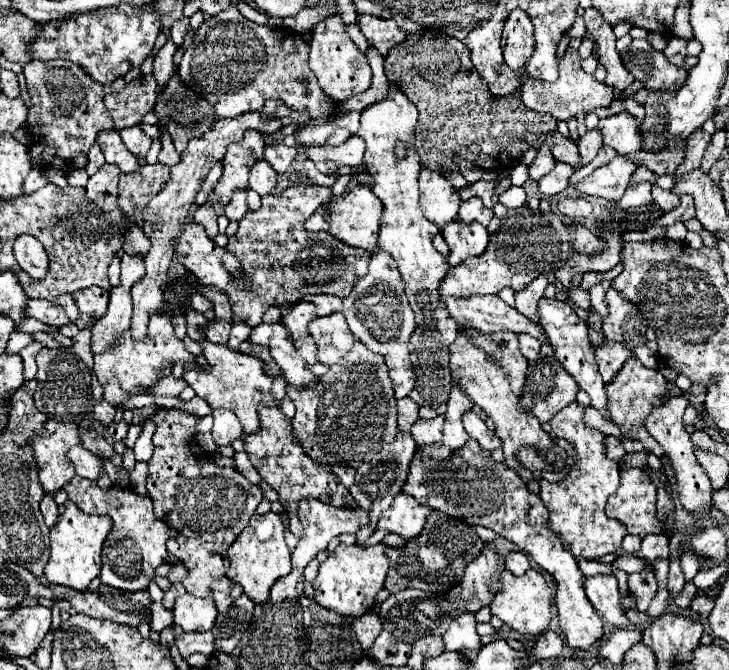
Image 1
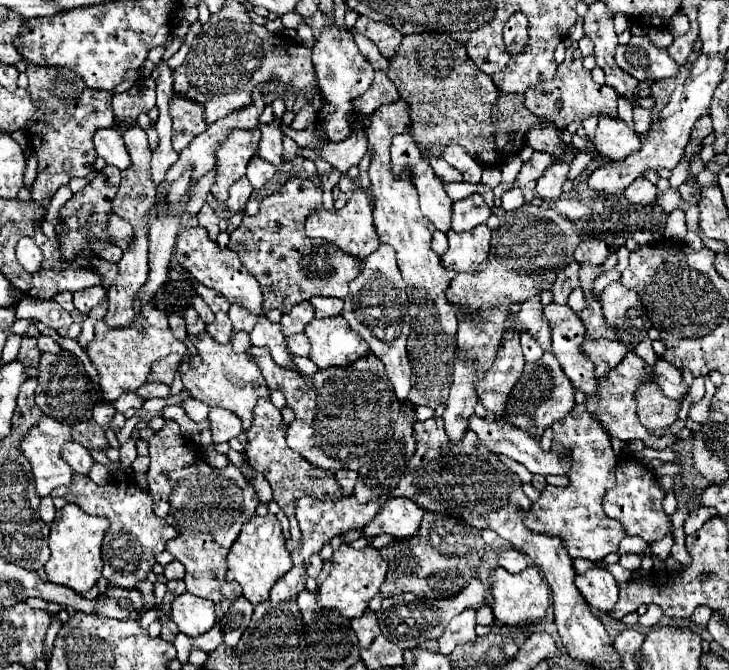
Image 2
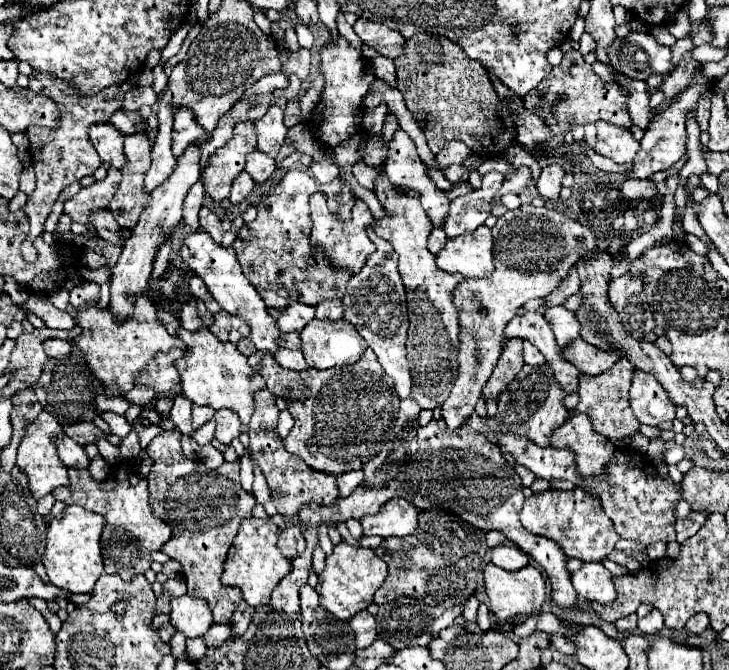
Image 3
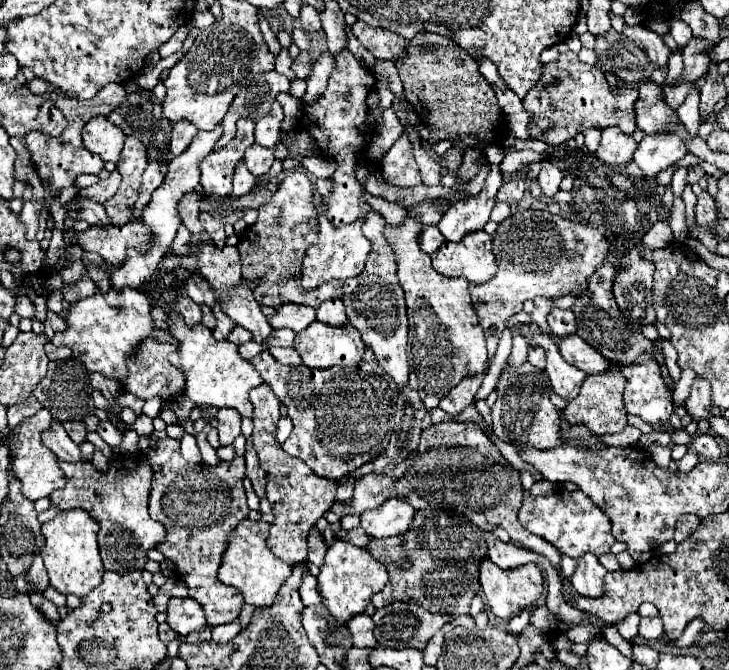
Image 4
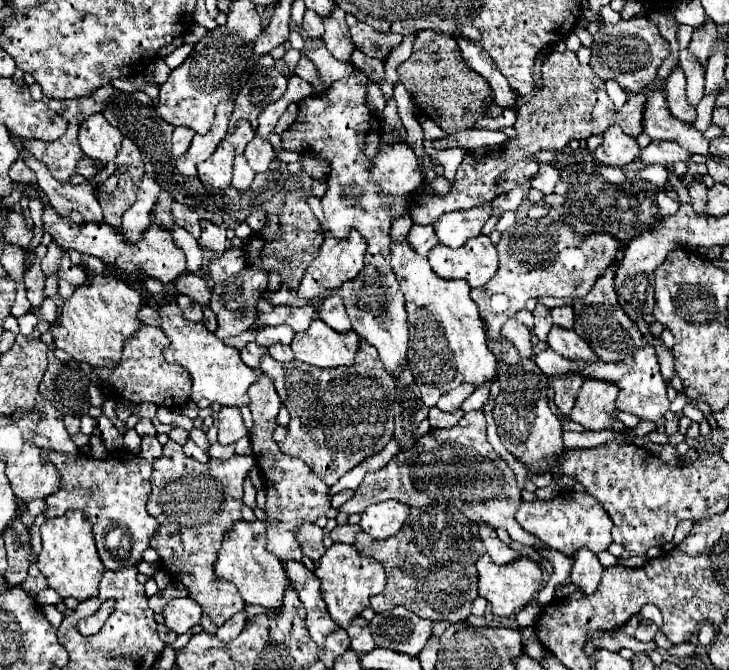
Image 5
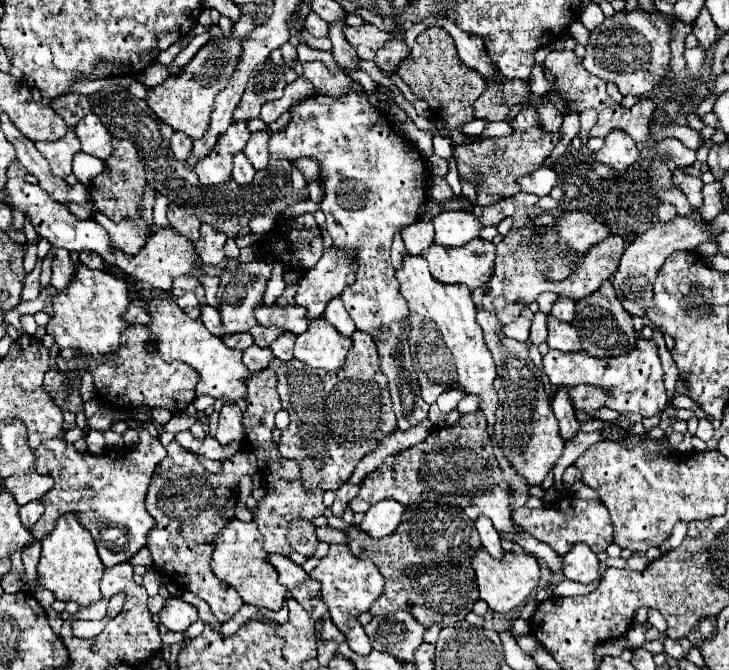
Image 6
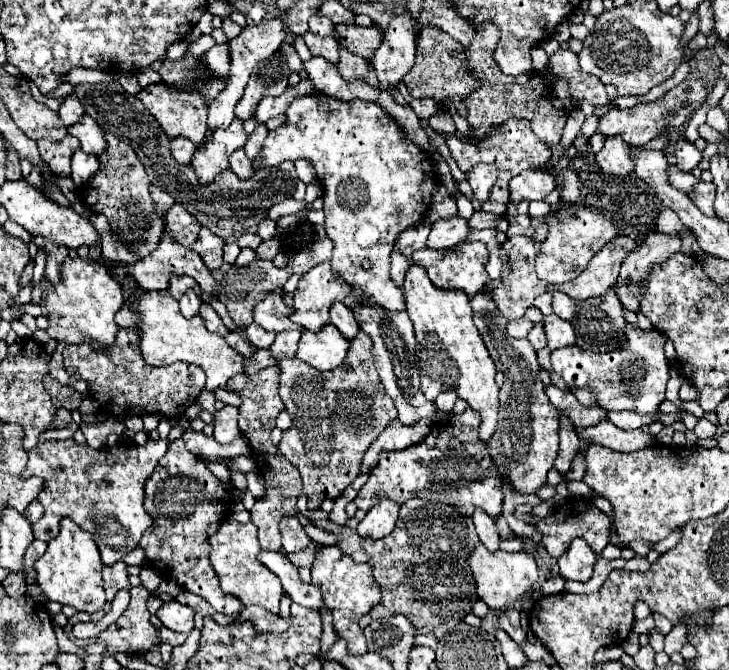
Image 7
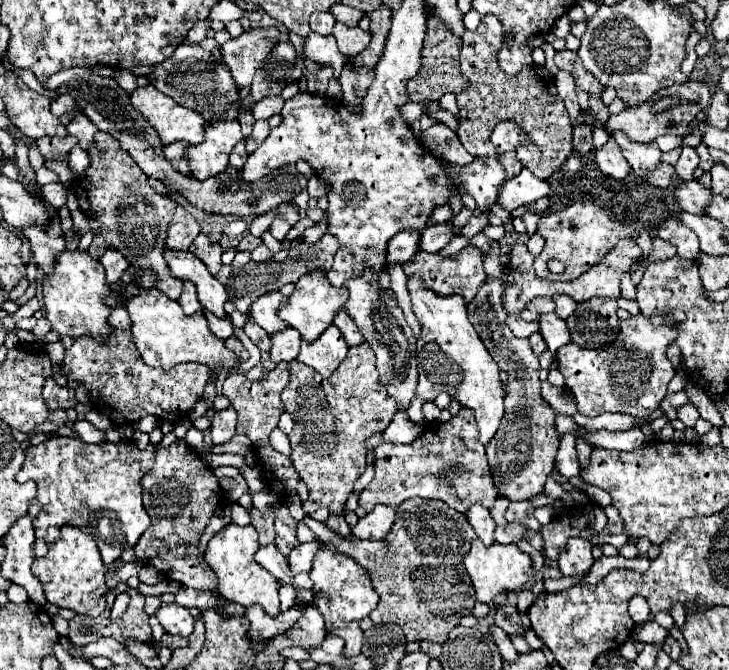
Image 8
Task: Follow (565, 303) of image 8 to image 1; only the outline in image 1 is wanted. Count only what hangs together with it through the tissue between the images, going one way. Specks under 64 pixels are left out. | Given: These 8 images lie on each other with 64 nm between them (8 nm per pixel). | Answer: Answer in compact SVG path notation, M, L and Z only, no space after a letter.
M542 296L538 302L538 324L544 328L548 340L552 340L552 348L556 358L560 360L560 364L566 368L568 374L572 374L572 378L576 380L576 384L590 396L592 406L606 418L610 420L608 414L608 398L606 398L606 384L596 368L596 360L594 360L594 346L588 338L588 328L586 324L574 314L574 310L570 306L566 306L564 302L556 300L556 298L546 298Z

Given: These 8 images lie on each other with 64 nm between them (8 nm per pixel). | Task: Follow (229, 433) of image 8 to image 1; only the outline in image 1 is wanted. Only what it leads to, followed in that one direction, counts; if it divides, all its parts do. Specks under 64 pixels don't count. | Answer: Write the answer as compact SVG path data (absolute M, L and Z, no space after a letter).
M214 410L214 428L212 428L212 438L216 446L232 446L234 440L242 438L242 424L236 418L236 414L228 410Z

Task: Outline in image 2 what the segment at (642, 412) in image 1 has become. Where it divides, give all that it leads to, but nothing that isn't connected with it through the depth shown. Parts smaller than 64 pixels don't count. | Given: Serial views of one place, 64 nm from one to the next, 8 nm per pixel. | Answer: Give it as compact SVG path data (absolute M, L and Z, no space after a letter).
M628 352L628 356L620 362L620 368L614 368L612 372L608 372L606 378L600 378L600 400L592 400L588 398L586 402L586 408L588 412L598 420L602 422L602 426L606 428L606 432L612 436L612 438L620 438L624 442L628 440L642 440L646 448L652 448L652 450L664 450L670 440L666 438L656 438L652 436L638 420L638 414L636 414L636 392L638 388L646 386L646 384L652 384L656 382L656 378L652 376L652 370L650 366L636 354Z

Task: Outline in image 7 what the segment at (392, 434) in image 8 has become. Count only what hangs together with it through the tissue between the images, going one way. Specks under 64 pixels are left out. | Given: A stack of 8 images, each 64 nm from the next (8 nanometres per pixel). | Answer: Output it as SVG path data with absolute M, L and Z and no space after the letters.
M394 420L394 424L390 424L386 428L386 432L366 450L362 466L360 466L360 474L370 474L374 470L374 466L378 464L380 454L392 452L392 450L404 450L408 446L414 446L418 442L422 442L426 438L426 434L432 428L432 420L420 420L412 426L404 426L398 420Z

